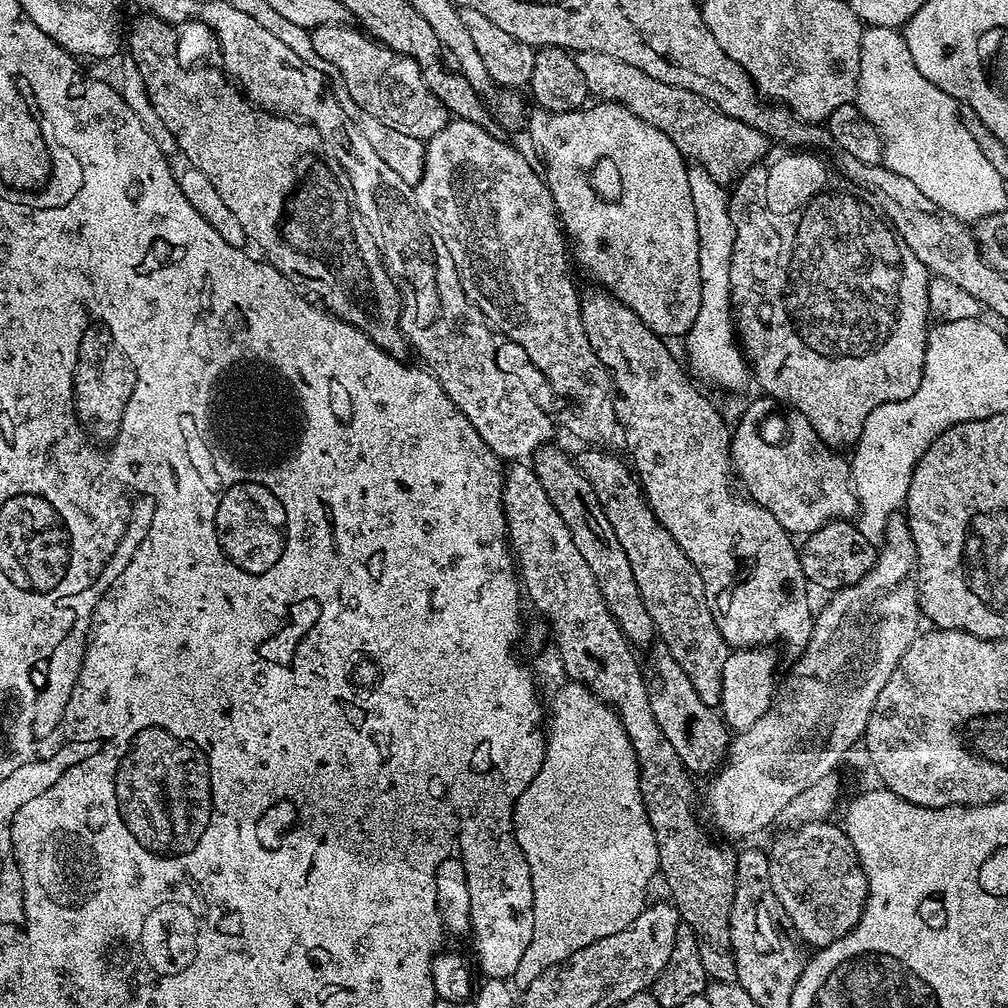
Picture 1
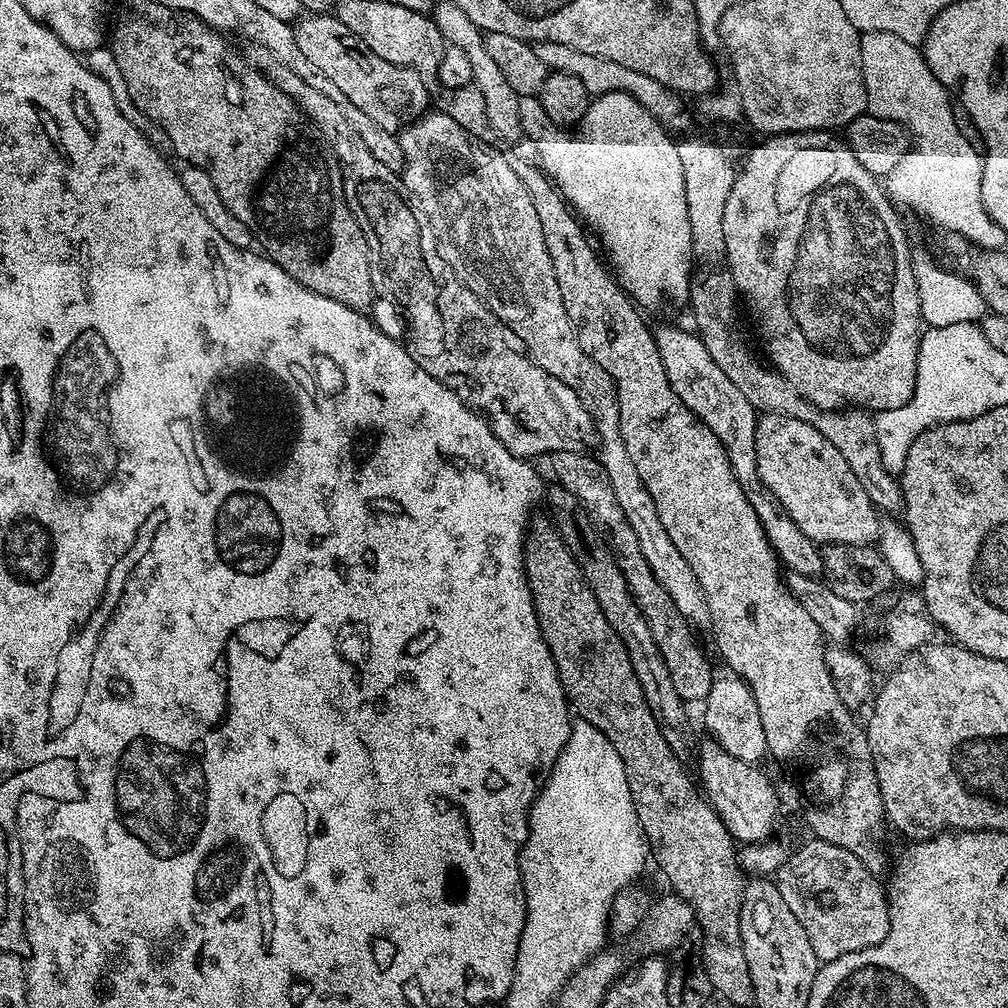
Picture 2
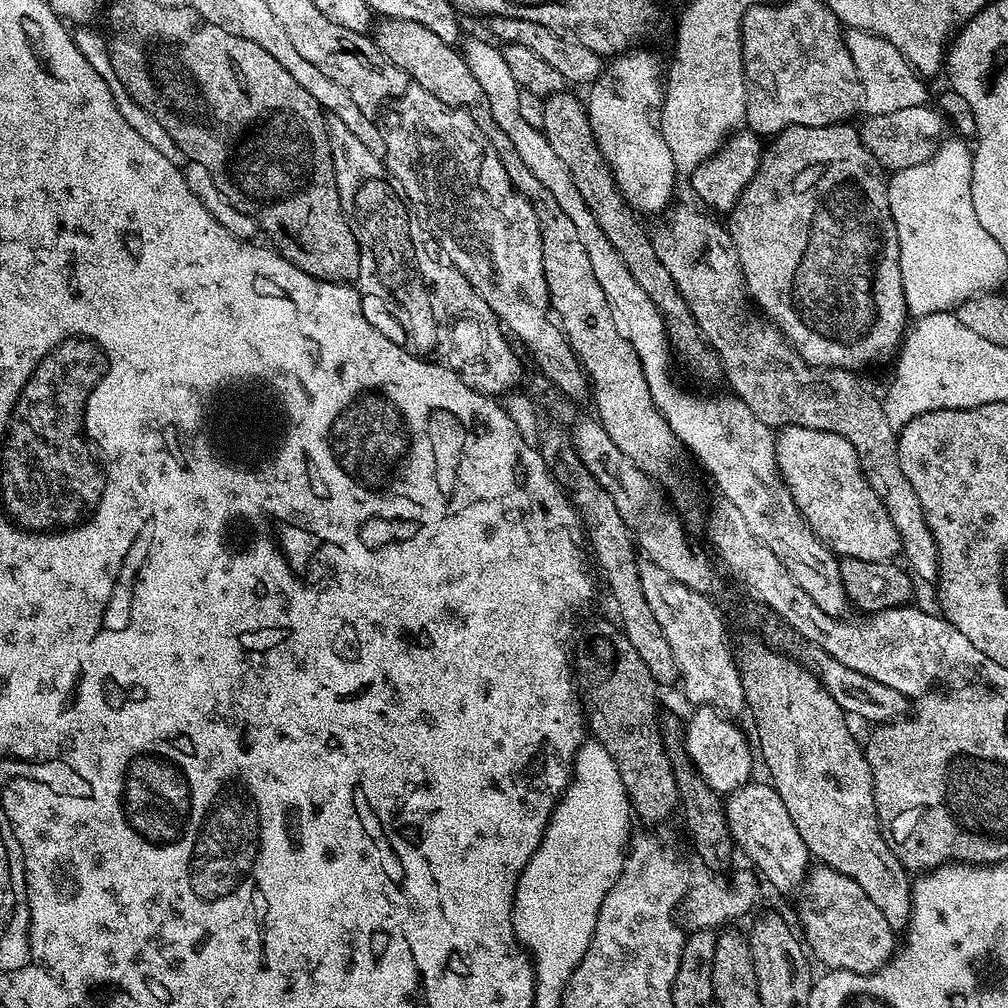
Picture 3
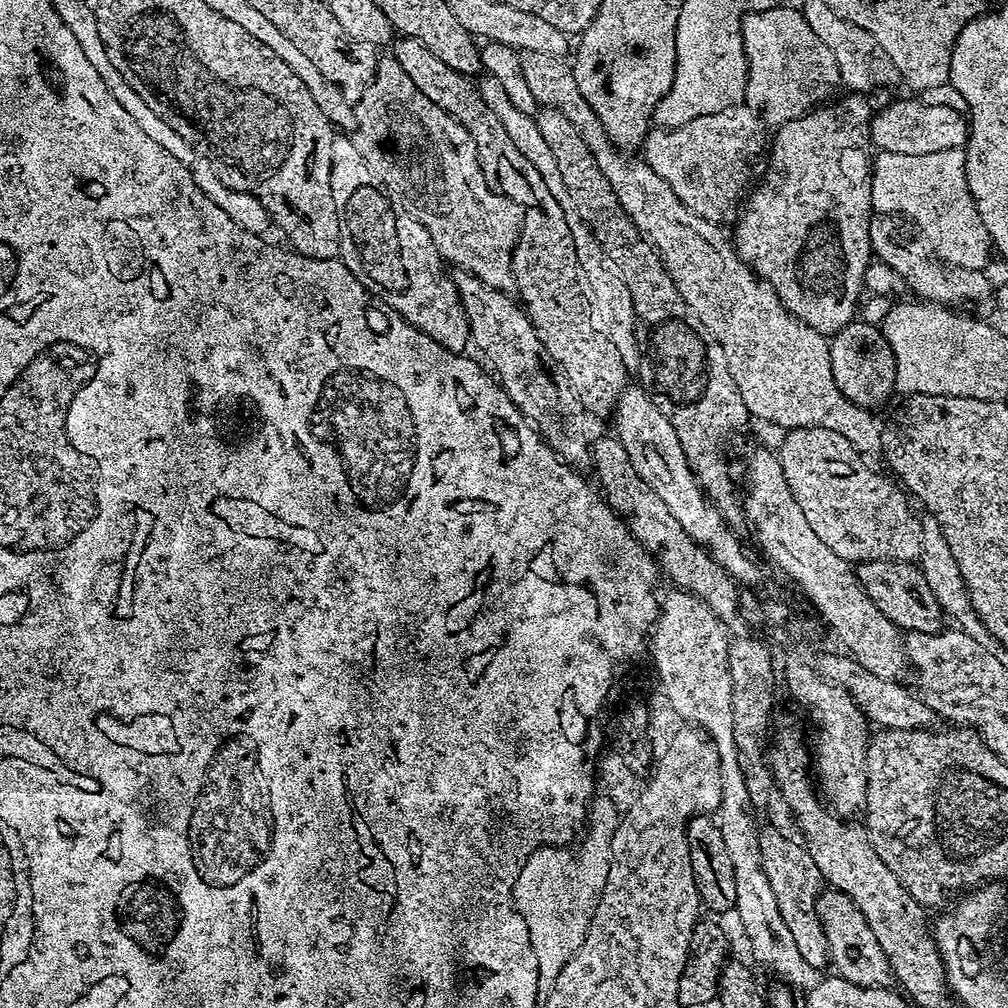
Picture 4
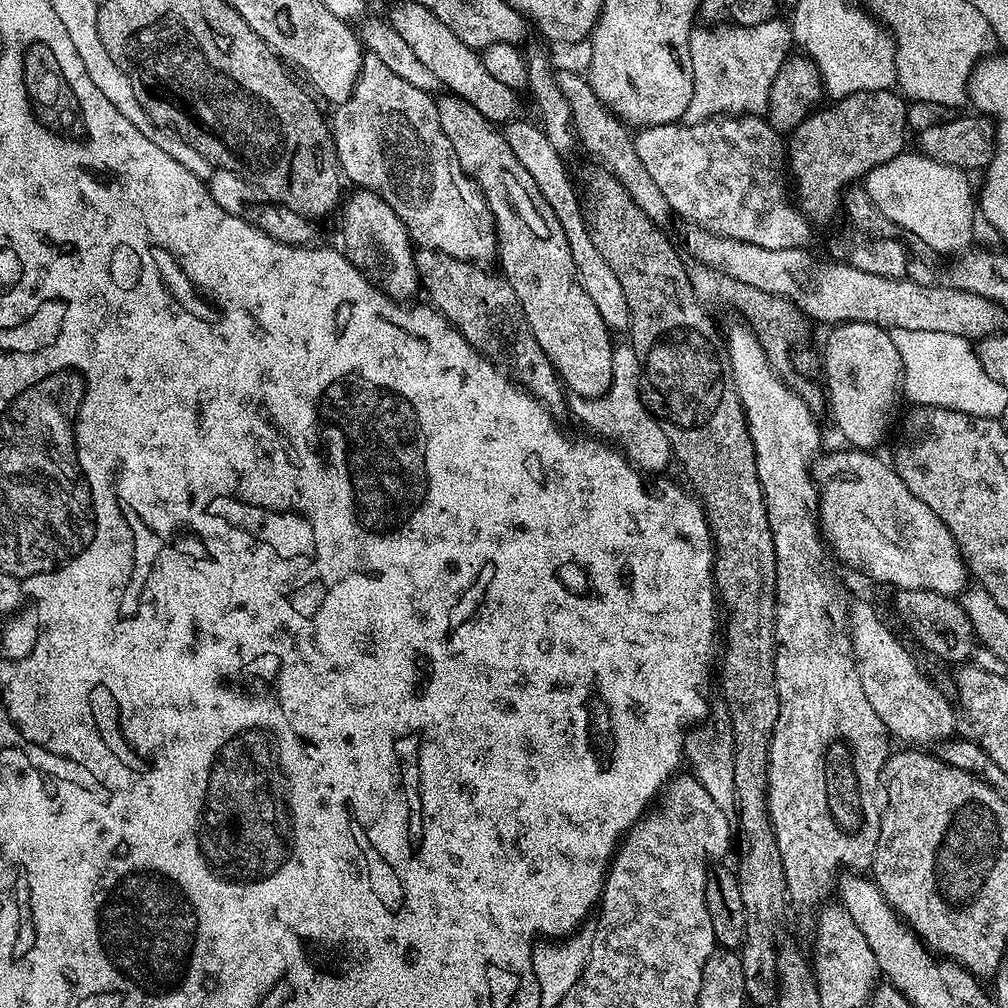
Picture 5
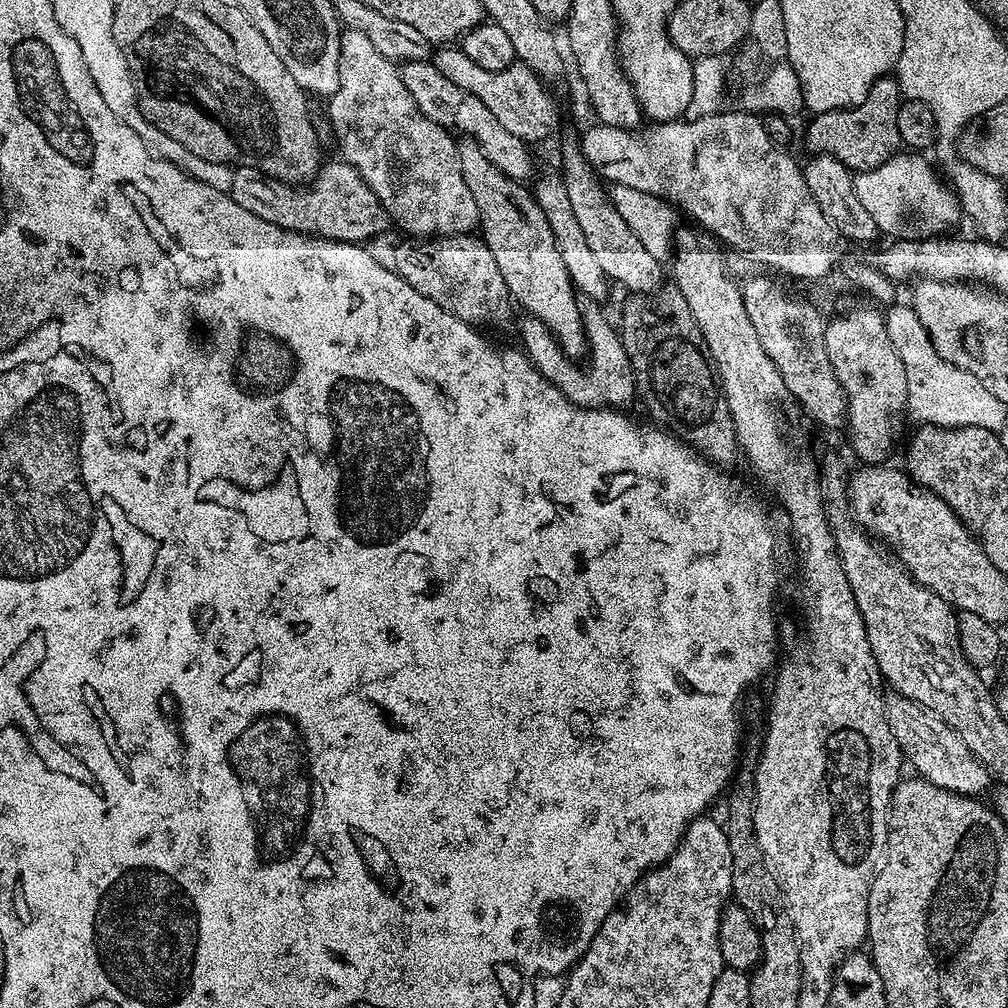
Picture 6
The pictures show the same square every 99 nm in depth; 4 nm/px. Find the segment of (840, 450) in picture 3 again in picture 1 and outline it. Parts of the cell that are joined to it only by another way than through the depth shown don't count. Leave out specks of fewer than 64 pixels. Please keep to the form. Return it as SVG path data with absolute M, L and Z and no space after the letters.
M756 400L745 410L744 417L734 424L732 471L747 499L774 514L784 529L793 534L817 532L832 520L855 517L858 509L849 461L845 457L843 460L837 449L826 446L826 442L818 438L814 426L810 426L798 411L791 413L792 436L767 440L760 423L771 412L770 401Z

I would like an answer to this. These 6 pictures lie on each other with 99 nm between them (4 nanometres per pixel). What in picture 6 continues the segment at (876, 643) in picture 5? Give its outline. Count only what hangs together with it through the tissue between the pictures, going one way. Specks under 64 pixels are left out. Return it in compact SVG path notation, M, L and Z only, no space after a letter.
M889 695L884 702L884 713L890 722L890 730L900 744L903 759L916 767L915 775L928 780L934 786L942 786L944 790L957 792L963 796L979 797L979 792L987 793L990 773L975 754L958 738L958 734L938 714L926 710L918 702L908 700L904 696Z

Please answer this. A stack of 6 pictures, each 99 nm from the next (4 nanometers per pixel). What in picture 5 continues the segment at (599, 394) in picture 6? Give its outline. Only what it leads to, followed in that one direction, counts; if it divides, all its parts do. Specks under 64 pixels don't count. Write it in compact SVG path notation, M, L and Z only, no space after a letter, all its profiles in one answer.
M617 343L612 349L612 381L606 391L594 398L569 393L566 408L592 431L589 433L619 448L641 473L660 472L668 463L673 463L672 447L666 434L662 434L662 426L648 413L640 397L638 354L634 354L631 343L623 343Z

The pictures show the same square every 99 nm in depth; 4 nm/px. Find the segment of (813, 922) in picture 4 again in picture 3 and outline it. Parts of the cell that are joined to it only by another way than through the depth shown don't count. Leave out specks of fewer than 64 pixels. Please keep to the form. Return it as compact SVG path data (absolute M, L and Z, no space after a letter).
M752 783L741 784L733 792L727 793L723 801L732 843L756 863L755 871L763 879L764 876L768 879L770 887L780 892L795 893L810 871L808 847L806 842L802 842L802 834L798 834L798 826L794 826L790 818L790 810L786 810L786 802L782 802L771 783Z

